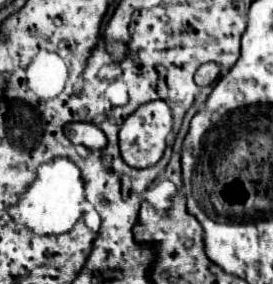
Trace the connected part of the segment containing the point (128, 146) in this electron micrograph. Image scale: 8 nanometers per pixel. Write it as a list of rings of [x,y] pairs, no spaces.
[[[163,100],[147,102],[139,106],[121,126],[119,130],[119,146],[123,160],[133,168],[149,168],[157,164],[167,146],[167,136],[171,132],[171,110]]]

